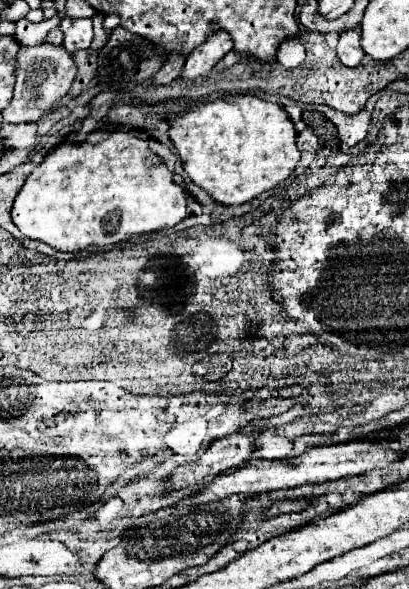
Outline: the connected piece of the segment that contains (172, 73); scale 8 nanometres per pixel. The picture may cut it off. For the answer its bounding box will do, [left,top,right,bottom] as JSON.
[155,54,185,84]

